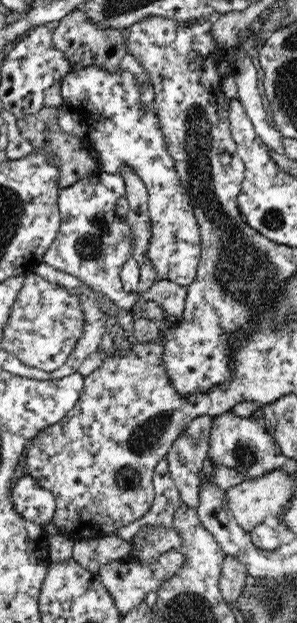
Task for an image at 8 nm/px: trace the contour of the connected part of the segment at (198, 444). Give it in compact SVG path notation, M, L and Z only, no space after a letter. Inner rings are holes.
M198 416L175 440L170 452L165 456L168 471L180 492L181 503L195 509L198 507L201 460L209 450L210 426L212 417Z

